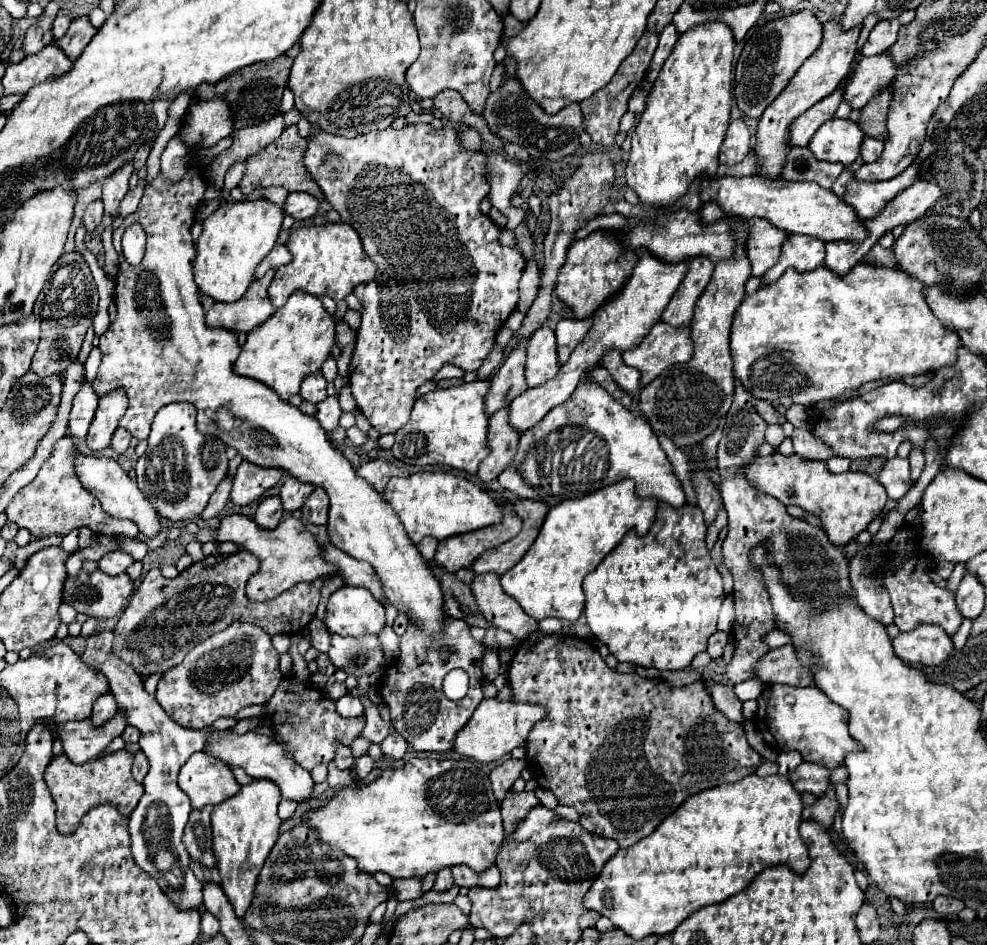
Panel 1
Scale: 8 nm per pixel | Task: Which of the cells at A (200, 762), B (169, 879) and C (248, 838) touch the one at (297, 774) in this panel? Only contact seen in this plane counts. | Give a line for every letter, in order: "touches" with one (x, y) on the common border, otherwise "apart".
A: touches (217, 758)
B: touches (211, 732)
C: touches (272, 782)

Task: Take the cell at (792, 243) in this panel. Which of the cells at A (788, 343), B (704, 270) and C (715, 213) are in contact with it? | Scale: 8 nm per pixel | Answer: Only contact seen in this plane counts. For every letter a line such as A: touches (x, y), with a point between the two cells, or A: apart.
A: touches (792, 268)
B: apart
C: apart

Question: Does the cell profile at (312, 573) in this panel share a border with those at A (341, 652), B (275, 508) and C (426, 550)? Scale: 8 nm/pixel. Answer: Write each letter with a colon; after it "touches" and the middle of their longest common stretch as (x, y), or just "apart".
A: apart
B: touches (266, 529)
C: apart

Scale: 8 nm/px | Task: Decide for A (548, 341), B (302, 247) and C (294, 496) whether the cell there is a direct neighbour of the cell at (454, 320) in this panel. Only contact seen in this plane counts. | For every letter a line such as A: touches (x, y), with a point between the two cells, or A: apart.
A: apart
B: touches (364, 252)
C: apart

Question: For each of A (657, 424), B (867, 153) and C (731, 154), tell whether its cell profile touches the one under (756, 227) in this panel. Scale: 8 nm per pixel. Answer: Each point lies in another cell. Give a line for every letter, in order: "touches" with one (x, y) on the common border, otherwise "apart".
A: touches (744, 246)
B: apart
C: apart

